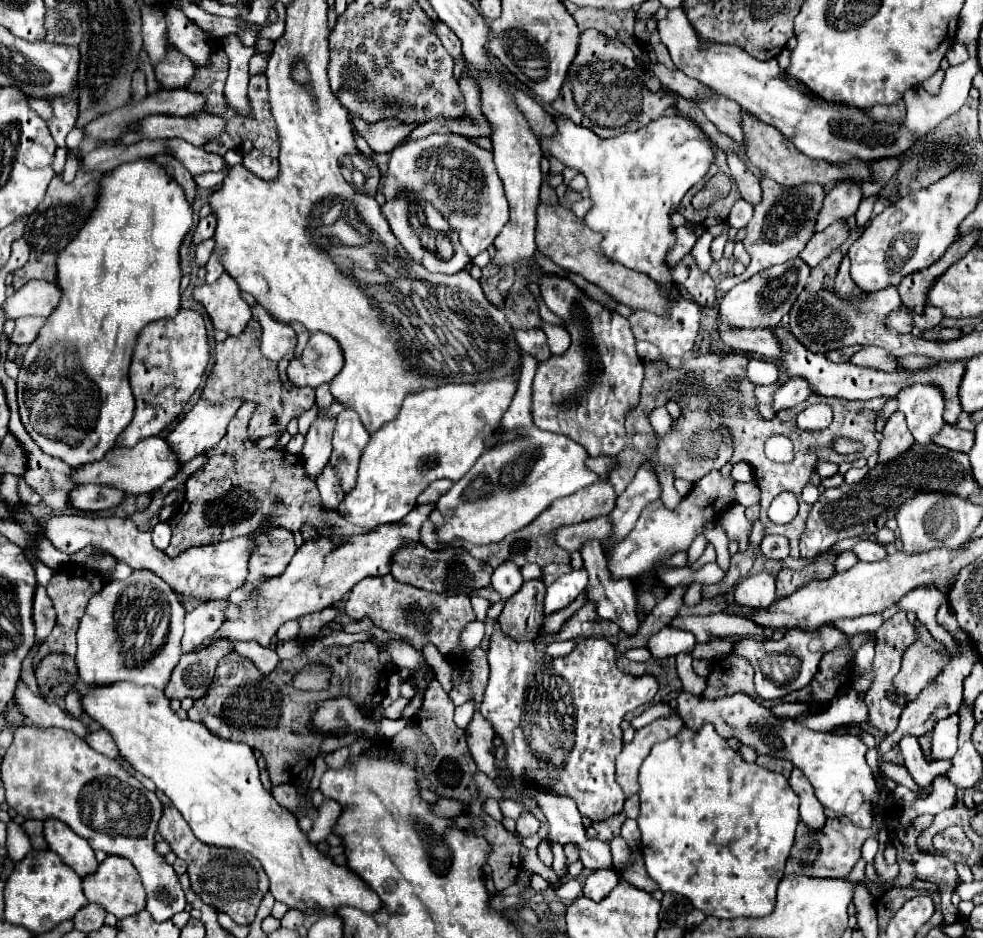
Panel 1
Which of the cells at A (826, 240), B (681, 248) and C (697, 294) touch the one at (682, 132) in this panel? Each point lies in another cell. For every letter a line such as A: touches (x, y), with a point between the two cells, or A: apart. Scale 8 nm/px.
A: apart
B: touches (671, 249)
C: touches (672, 277)

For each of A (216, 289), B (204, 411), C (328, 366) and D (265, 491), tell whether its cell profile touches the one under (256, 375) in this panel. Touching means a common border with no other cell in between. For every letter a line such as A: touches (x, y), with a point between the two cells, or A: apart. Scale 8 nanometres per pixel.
A: touches (242, 330)
B: touches (222, 402)
C: touches (301, 386)
D: touches (250, 418)

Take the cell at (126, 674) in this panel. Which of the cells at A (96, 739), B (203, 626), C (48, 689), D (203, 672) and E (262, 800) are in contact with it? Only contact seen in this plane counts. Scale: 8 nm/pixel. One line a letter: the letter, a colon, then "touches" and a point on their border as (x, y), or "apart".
A: apart
B: touches (183, 633)
C: touches (76, 666)
D: touches (171, 672)
E: touches (119, 681)

